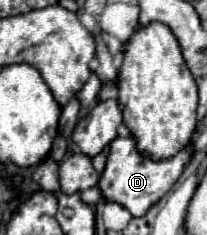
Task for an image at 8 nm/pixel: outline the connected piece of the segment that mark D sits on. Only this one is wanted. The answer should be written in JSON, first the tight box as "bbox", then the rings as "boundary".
{"bbox":[99,136,191,216],"boundary":[[[133,136],[115,138],[111,142],[111,152],[107,156],[107,166],[103,170],[99,190],[105,200],[113,200],[125,206],[133,216],[143,216],[153,204],[157,204],[171,186],[179,180],[185,166],[191,162],[191,144],[183,148],[179,154],[165,158],[165,160],[149,160],[137,150],[137,142]]]}

